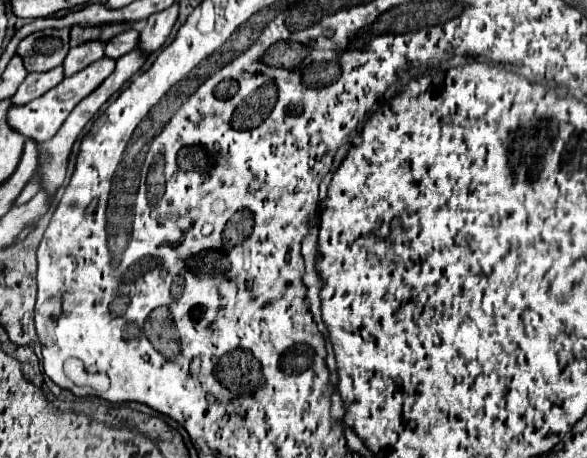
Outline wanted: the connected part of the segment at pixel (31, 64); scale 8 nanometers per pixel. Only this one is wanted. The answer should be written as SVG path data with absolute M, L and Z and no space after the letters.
M51 28L23 38L17 54L23 58L27 72L47 72L63 64L69 48L69 28Z

